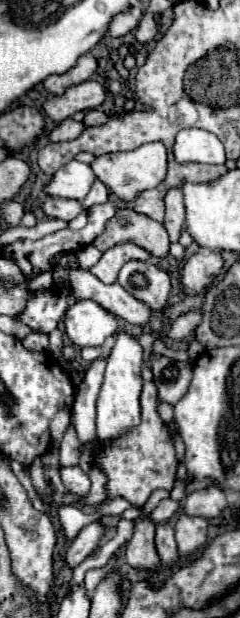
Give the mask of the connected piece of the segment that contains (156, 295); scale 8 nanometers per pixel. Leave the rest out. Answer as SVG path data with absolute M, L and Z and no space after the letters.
M141 260L127 262L121 268L117 282L137 300L145 302L151 310L161 310L167 304L171 290L169 274L151 262Z

